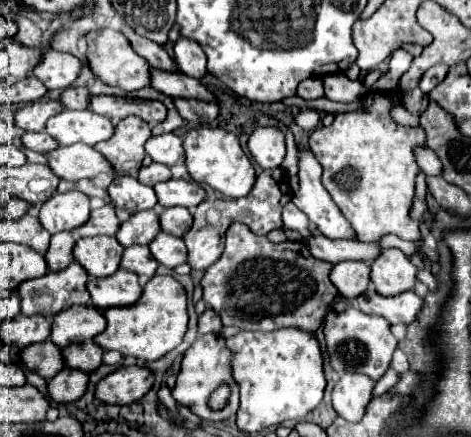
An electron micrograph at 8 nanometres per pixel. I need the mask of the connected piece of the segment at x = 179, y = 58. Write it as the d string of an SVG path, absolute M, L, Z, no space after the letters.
M180 37L174 45L174 63L178 71L190 77L202 79L206 75L206 55L198 47L198 43L186 41L184 37Z

